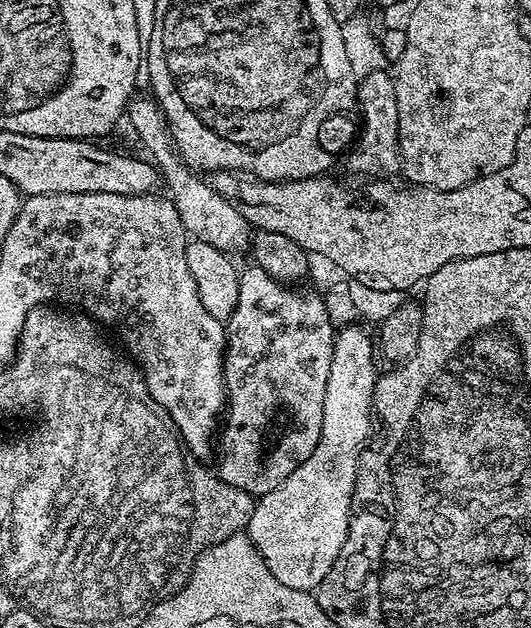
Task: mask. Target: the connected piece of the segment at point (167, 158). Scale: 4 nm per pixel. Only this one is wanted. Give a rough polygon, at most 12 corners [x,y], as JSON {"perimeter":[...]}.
{"perimeter":[[130,99],[146,147],[186,236],[226,253],[251,228],[227,197],[186,167],[163,109]]}

